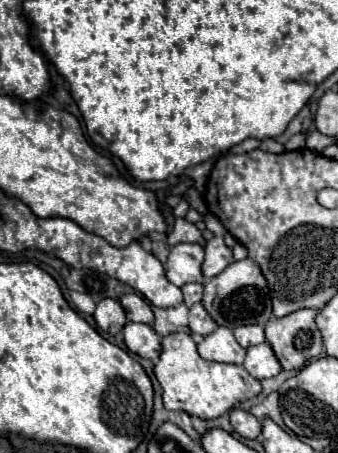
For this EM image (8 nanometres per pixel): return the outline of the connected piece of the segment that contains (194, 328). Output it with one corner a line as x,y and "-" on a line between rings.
195,303
189,309
189,329
191,329
191,333
205,337
217,329
217,323
209,317
209,313
205,311
205,307
201,303

